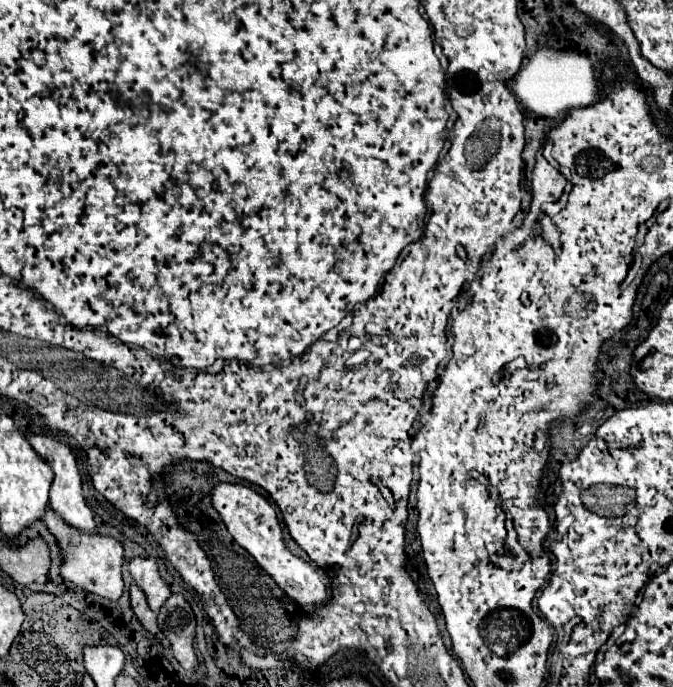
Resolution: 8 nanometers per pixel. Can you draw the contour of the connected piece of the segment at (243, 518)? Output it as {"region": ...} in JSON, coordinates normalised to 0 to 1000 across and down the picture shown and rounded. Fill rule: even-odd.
{"region":[[[325,703],[314,718],[314,729],[316,738],[325,744],[331,761],[337,764],[340,776],[346,779],[346,785],[379,811],[379,817],[412,846],[412,852],[432,872],[438,872],[447,884],[474,884],[477,878],[486,875],[486,854],[477,846],[471,828],[462,820],[441,814],[423,796],[412,747],[397,726],[391,726],[373,709],[349,703]]]}

